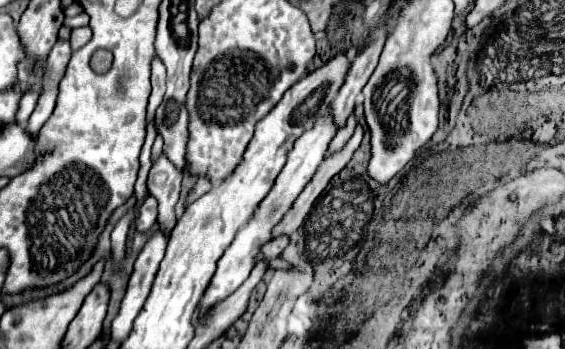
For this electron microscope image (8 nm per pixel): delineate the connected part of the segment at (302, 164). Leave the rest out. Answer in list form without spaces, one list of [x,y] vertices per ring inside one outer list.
[[[331,107],[315,121],[315,125],[305,131],[291,147],[291,151],[287,153],[287,163],[283,167],[283,171],[279,173],[273,189],[269,191],[269,195],[259,203],[259,209],[257,213],[253,215],[253,219],[243,227],[239,229],[239,233],[235,235],[233,243],[227,247],[227,251],[223,253],[223,257],[219,259],[217,263],[217,271],[207,287],[207,291],[203,293],[201,297],[201,303],[199,303],[199,309],[201,307],[209,307],[225,297],[229,297],[251,273],[253,265],[255,265],[255,255],[261,251],[261,245],[265,241],[271,239],[271,229],[275,227],[275,223],[279,223],[281,215],[285,215],[285,211],[289,211],[291,203],[297,199],[297,195],[303,191],[303,187],[311,181],[311,175],[317,171],[319,163],[325,159],[325,153],[327,153],[327,147],[331,143],[331,139],[335,137],[335,133],[339,131],[339,127],[335,125],[333,121],[333,113],[331,113]]]

